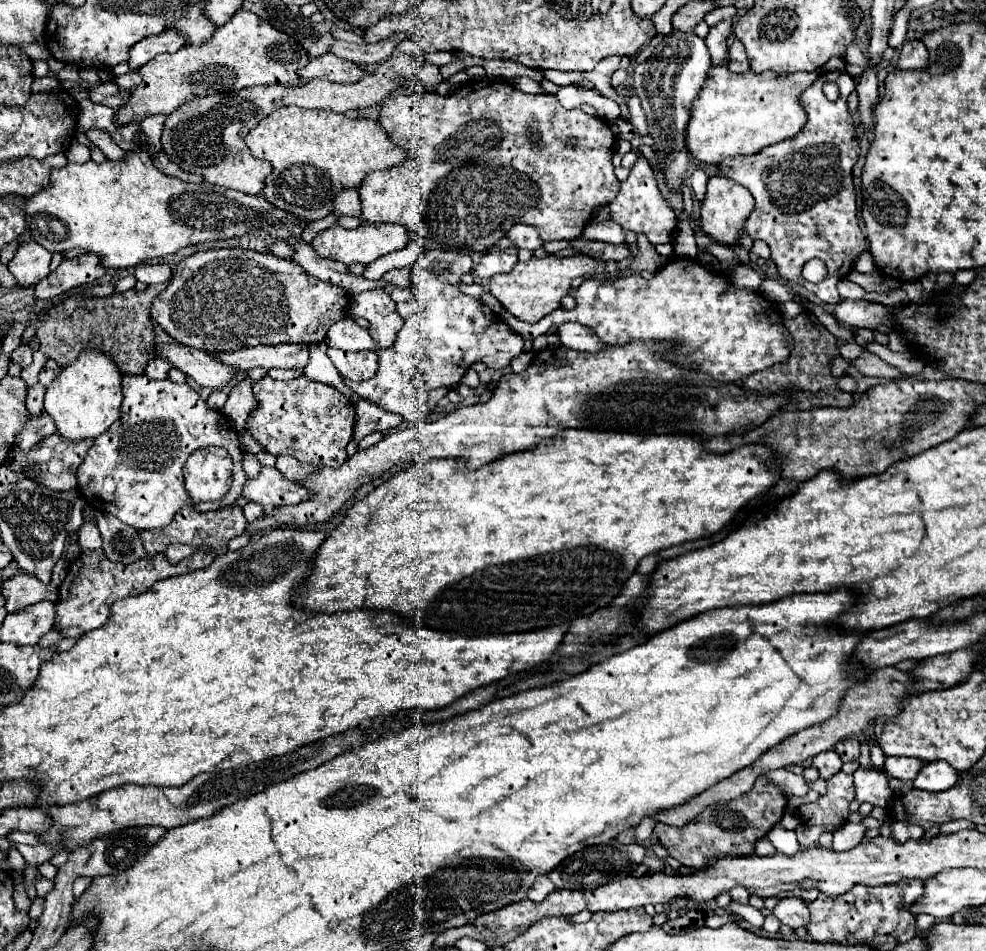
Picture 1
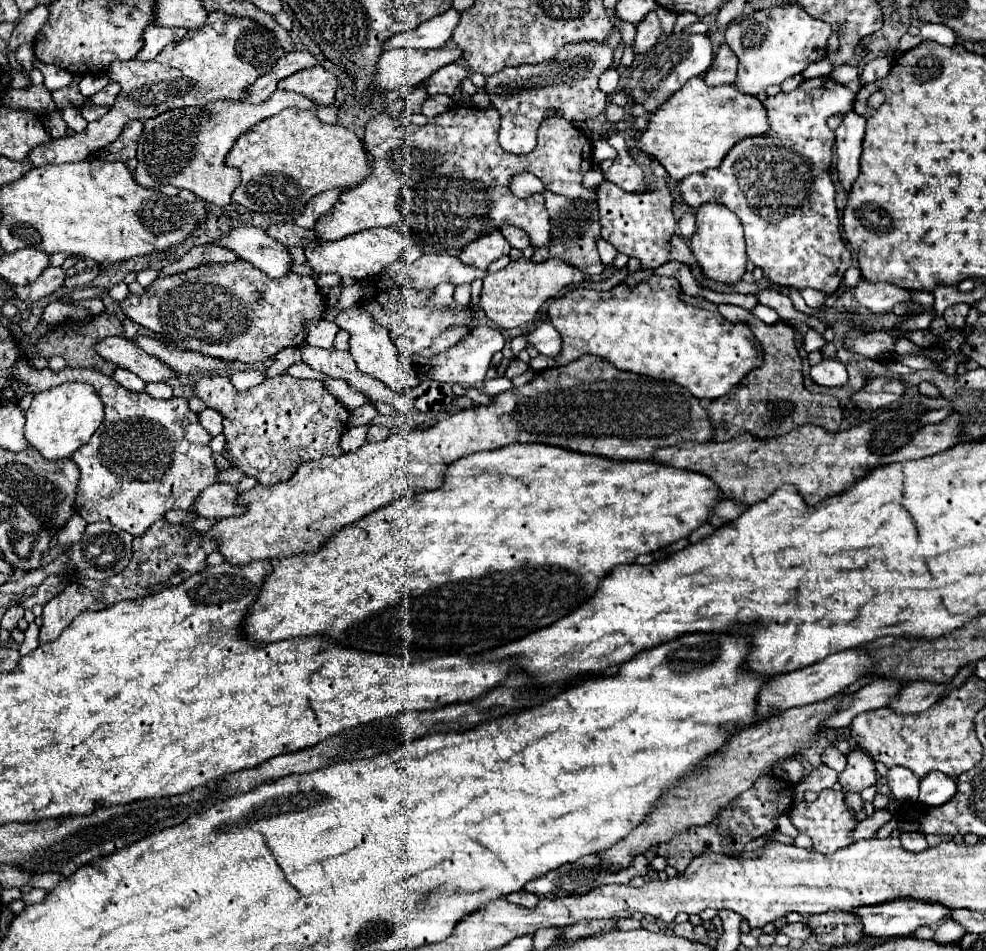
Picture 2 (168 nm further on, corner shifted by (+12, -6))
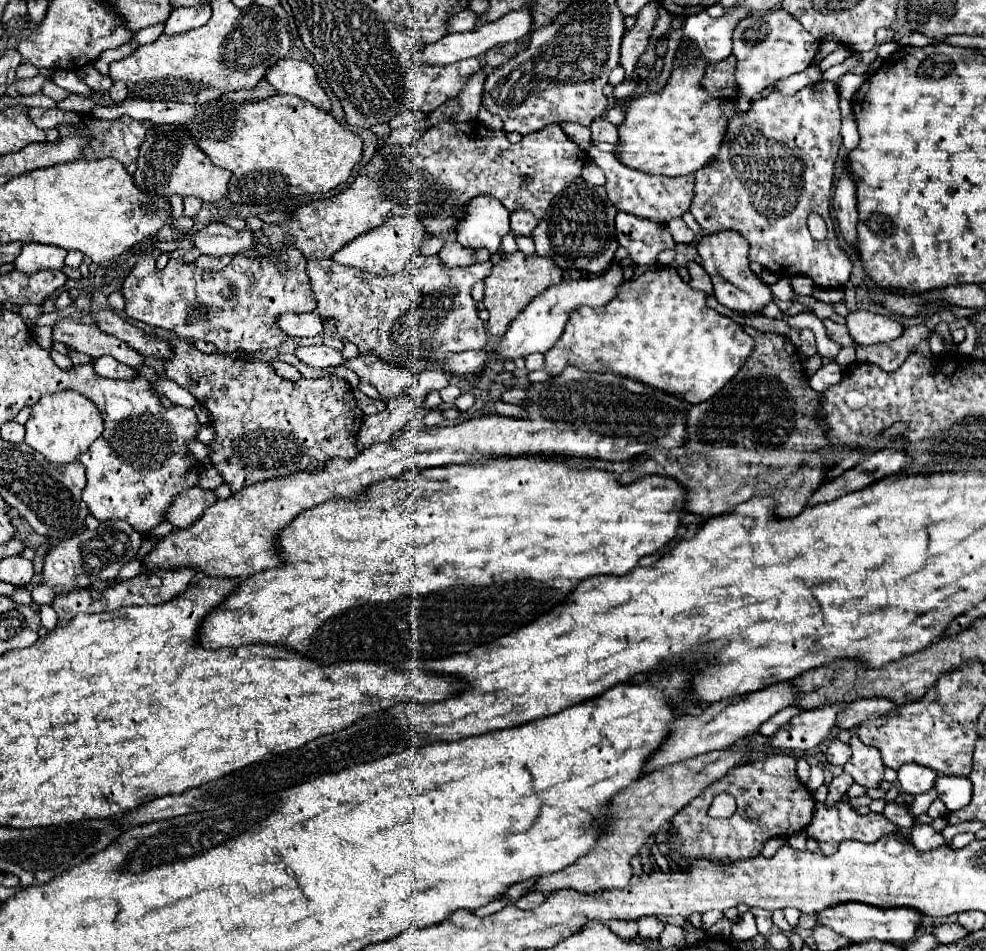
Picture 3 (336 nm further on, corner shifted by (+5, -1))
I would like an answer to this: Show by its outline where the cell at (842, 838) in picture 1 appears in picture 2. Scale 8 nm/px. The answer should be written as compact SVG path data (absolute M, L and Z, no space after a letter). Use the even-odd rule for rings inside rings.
M876 810L872 816L868 816L866 820L862 820L858 824L858 828L854 830L854 840L864 840L864 838L874 838L876 832L888 822L892 820L892 814L888 810Z

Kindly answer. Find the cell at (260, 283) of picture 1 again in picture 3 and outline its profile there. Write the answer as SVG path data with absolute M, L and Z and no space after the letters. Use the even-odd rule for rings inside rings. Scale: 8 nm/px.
M287 247L283 253L277 255L277 259L283 259L289 265L287 273L279 273L273 265L273 259L269 257L247 259L242 254L235 255L231 263L221 271L203 271L193 263L181 263L175 259L171 259L163 269L159 269L153 257L141 259L123 281L121 293L125 297L125 313L129 319L155 325L161 329L169 329L181 339L187 339L187 341L201 339L205 343L213 343L221 353L235 353L235 351L257 353L257 351L279 347L287 335L281 333L281 329L277 329L277 317L281 317L281 313L287 313L287 311L297 311L297 313L313 311L317 307L317 301L313 297L309 275L305 271L305 265L307 265L305 257L295 247ZM223 287L231 287L233 297L229 299L223 297L221 293Z

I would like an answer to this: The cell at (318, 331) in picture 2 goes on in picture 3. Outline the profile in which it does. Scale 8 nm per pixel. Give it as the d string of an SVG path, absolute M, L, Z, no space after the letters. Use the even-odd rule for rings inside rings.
M315 311L311 313L285 313L277 319L277 325L289 337L315 337L323 333L323 319L317 317Z

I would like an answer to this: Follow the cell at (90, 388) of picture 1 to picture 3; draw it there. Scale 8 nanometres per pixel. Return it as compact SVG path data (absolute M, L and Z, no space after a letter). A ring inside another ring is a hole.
M59 391L41 397L31 411L29 421L25 423L25 443L33 449L37 449L47 461L53 463L71 463L77 461L81 453L89 449L89 445L103 433L103 417L101 411L85 399L85 395L79 395L77 391Z

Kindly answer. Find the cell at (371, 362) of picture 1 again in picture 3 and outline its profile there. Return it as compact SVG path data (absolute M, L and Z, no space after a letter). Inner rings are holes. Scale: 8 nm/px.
M313 345L313 347L301 347L295 353L303 363L311 365L311 367L331 367L331 365L343 365L345 359L341 355L341 351L325 347L325 345Z

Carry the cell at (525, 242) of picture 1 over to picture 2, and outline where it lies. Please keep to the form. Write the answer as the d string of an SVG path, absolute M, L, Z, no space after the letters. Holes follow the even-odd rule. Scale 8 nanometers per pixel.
M506 224L500 228L500 232L504 234L504 238L510 242L512 248L518 248L518 250L524 250L526 246L530 246L530 236L518 228L518 226L512 226L512 224Z

